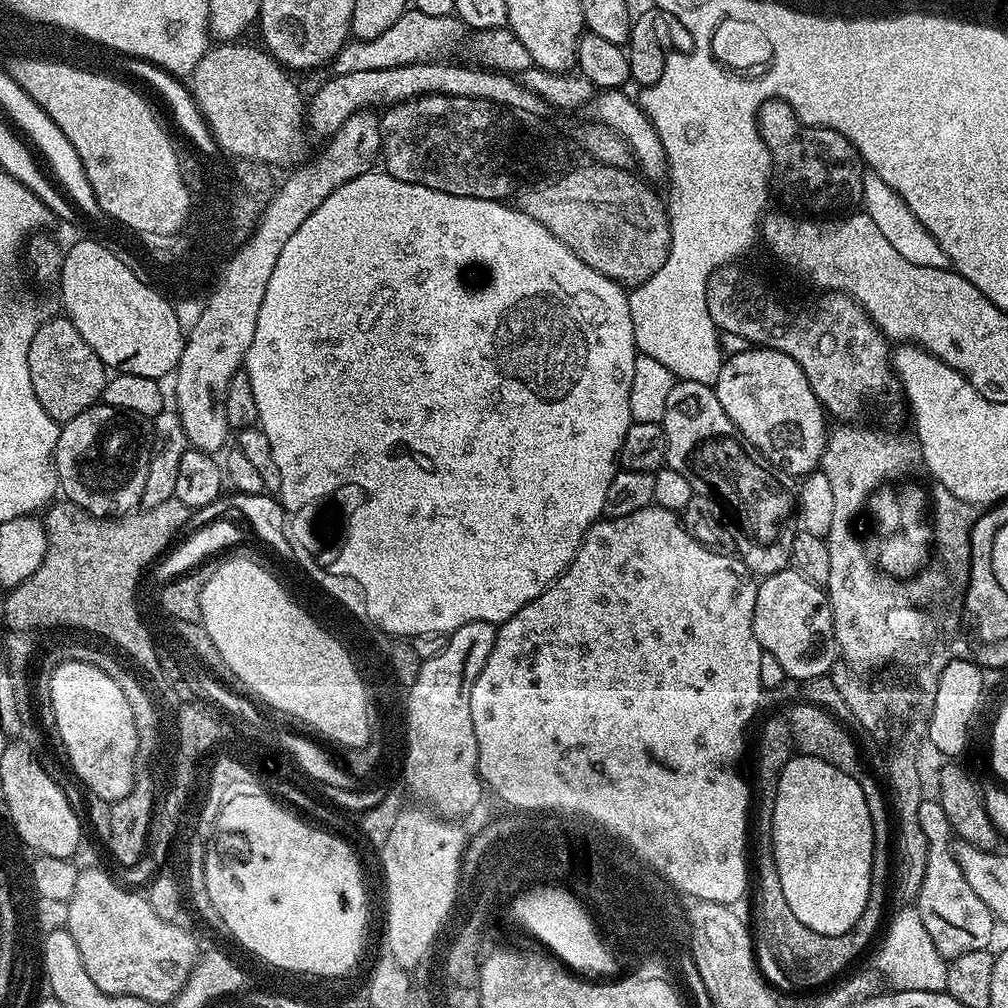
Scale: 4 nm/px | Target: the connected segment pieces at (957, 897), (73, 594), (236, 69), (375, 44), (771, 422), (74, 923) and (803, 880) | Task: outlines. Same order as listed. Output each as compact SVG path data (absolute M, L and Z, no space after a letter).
M921 799L916 805L918 810L918 826L922 826L922 834L926 834L926 874L920 887L920 894L914 901L914 907L922 918L922 926L926 926L934 946L951 961L962 954L970 954L970 950L982 950L991 945L992 931L998 928L998 921L992 911L974 894L970 882L962 874L962 866L958 866L954 851L954 833L946 818L946 810L942 810L939 799Z
M173 498L158 506L140 508L115 518L99 518L89 515L77 504L63 503L53 503L43 513L48 545L42 566L38 566L30 578L26 578L3 597L6 625L84 624L84 628L96 628L96 632L103 633L103 639L112 637L112 640L124 644L124 648L134 650L134 654L141 656L147 664L152 664L154 657L144 637L144 628L140 628L140 624L136 624L136 616L132 616L132 580L136 579L136 571L148 557L160 551L160 548L168 552L173 541L188 528L189 508Z
M220 42L209 47L190 73L190 91L213 138L229 157L256 160L260 164L288 164L300 152L300 139L306 136L306 104L300 101L300 88L289 73L263 47L245 42Z
M406 10L390 26L390 30L382 30L378 38L369 40L349 39L342 50L338 50L335 60L330 68L335 75L354 74L357 70L390 70L407 64L419 64L432 62L443 52L448 52L456 44L456 35L462 31L455 15L435 16L434 14L422 14L415 10Z
M751 346L742 353L727 357L715 382L716 397L722 402L722 410L738 426L738 430L774 466L778 466L793 478L803 478L817 471L824 458L824 444L828 441L829 425L824 425L826 413L814 394L802 366L786 354L773 348Z
M84 868L74 886L74 894L66 902L68 918L66 930L78 946L82 966L94 981L94 986L111 996L133 996L142 998L154 1006L171 1005L183 989L192 968L197 964L196 940L187 932L188 928L163 921L155 913L148 900L136 892L119 888L100 868Z
M796 754L785 762L777 778L772 848L782 892L798 922L824 935L846 934L851 930L865 910L870 894L873 846L870 810L866 806L866 794L862 794L858 782L818 757Z

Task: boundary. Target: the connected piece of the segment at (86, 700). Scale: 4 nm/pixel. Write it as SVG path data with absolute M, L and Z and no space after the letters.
M70 658L52 669L46 695L59 716L62 738L68 740L68 753L75 758L87 791L109 802L126 798L136 781L139 738L134 714L121 687L98 666Z

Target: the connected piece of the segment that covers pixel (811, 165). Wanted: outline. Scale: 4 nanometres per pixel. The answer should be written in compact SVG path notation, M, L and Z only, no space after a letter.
M769 98L761 104L760 113L756 116L756 125L760 137L772 153L774 175L770 181L771 187L775 191L777 188L790 203L801 204L805 208L803 211L808 214L844 214L855 209L863 201L862 161L855 146L844 137L843 132L836 132L833 128L805 127L785 100L775 98Z

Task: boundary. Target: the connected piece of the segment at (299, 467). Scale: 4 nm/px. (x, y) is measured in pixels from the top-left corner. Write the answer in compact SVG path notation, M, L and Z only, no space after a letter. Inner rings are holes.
M373 170L373 171L371 171L371 172L367 172L367 173L366 173L366 174L362 174L362 175L361 175L361 176L359 176L359 177L358 177L358 178L350 178L350 182L346 182L346 183L345 183L345 184L343 184L343 185L342 185L342 186L338 186L338 190L334 190L334 194L330 194L330 198L326 198L326 199L325 199L325 200L324 200L324 201L323 201L323 202L322 202L322 206L318 206L318 210L314 210L314 214L310 214L310 218L306 218L306 222L302 222L302 226L298 226L298 230L294 230L294 235L293 235L293 236L291 236L291 238L290 238L290 242L286 242L286 246L282 246L282 254L278 254L278 262L277 262L277 264L276 264L276 265L275 265L275 266L274 266L274 274L270 274L270 282L266 282L266 294L265 294L265 295L264 295L264 297L263 297L263 298L262 298L262 306L261 306L261 307L260 307L260 309L259 309L259 310L258 310L258 326L254 326L254 342L250 342L250 350L249 350L249 351L248 351L248 353L247 353L247 354L246 354L246 358L245 358L245 359L244 359L244 363L243 363L243 365L242 365L242 368L243 368L243 370L244 370L244 371L245 371L245 372L248 372L248 374L249 374L249 378L250 378L250 385L251 385L251 389L252 389L252 390L253 390L253 392L254 392L254 403L255 403L255 405L256 405L256 406L257 406L257 421L258 421L258 427L259 427L259 428L261 428L261 429L262 429L262 430L263 430L263 432L264 432L264 433L265 433L265 434L266 434L266 438L270 438L270 446L271 446L271 447L272 447L272 449L273 449L273 450L274 450L274 462L275 462L275 463L276 463L276 464L277 464L277 466L278 466L278 474L282 474L282 482L281 482L281 483L280 483L280 486L279 486L279 489L278 489L278 499L279 499L279 501L280 501L280 503L281 503L281 505L282 505L282 507L283 507L283 509L284 509L284 511L285 511L285 513L287 513L287 515L288 515L288 516L289 516L289 517L290 517L290 516L291 516L291 514L293 514L293 512L300 512L300 520L290 520L290 528L304 528L304 532L300 532L300 538L299 538L299 540L304 540L304 544L312 544L312 540L328 540L328 536L332 536L332 540L336 540L336 572L348 572L348 576L356 576L356 580L360 580L360 584L364 584L364 592L365 592L365 593L367 593L367 598L368 598L368 603L367 603L367 604L368 604L368 608L372 608L372 616L376 616L376 622L377 622L377 626L378 626L378 627L380 627L380 629L382 629L382 631L383 631L383 630L384 630L384 629L385 629L385 628L389 628L389 629L390 629L390 632L389 632L389 636L391 636L391 637L395 637L395 638L411 638L411 637L414 637L414 636L421 636L421 635L422 635L422 634L434 634L434 633L435 633L435 632L439 632L439 633L441 633L441 634L450 634L450 633L452 633L452 632L453 632L453 631L454 631L454 630L458 630L458 629L459 629L459 628L461 628L461 627L462 627L462 626L466 626L466 622L490 622L490 623L491 623L491 624L494 624L494 625L497 625L497 626L499 626L499 625L501 625L501 624L503 624L503 623L504 623L504 621L506 621L506 620L508 620L508 619L509 619L509 618L510 618L510 617L512 617L512 616L513 616L513 615L514 615L514 614L518 614L518 610L522 610L522 606L526 606L526 605L527 605L527 604L529 604L529 603L530 603L530 602L534 602L534 598L538 598L538 594L542 594L542 590L546 590L546 589L547 589L547 588L549 588L549 587L550 587L550 585L551 585L551 584L553 584L553 582L554 582L554 581L555 581L555 580L557 580L557 579L558 579L558 578L559 578L559 577L560 577L560 575L561 575L561 574L563 574L563 573L564 573L564 571L566 571L566 569L567 569L567 568L568 568L568 563L570 563L570 561L571 561L571 560L573 560L573 558L574 558L574 557L576 557L576 552L577 552L577 551L578 551L578 549L579 549L579 548L580 548L580 546L581 546L581 544L583 544L583 542L584 542L584 537L585 537L585 536L587 536L587 534L588 534L588 529L589 529L589 528L591 528L591 527L592 527L592 525L593 525L593 524L595 524L595 523L596 523L596 521L597 521L597 520L599 520L599 519L601 519L601 516L602 516L602 513L603 513L603 510L604 510L604 507L605 507L605 506L606 506L606 490L610 490L610 482L611 482L611 481L612 481L612 480L613 480L613 479L614 479L614 478L615 478L615 476L616 476L616 474L617 474L617 471L618 471L618 461L619 461L619 458L620 458L620 451L621 451L621 450L622 450L622 438L626 438L626 430L630 430L630 426L631 426L631 425L632 425L632 423L633 423L633 422L634 422L634 421L633 421L633 418L632 418L632 415L631 415L631 414L630 414L630 381L631 381L631 380L633 380L633 378L634 378L634 362L635 362L635 361L636 361L636 358L637 358L637 355L638 355L638 351L637 351L637 348L636 348L636 344L635 344L635 338L634 338L634 327L633 327L633 323L632 323L632 321L631 321L631 316L630 316L630 302L629 302L629 301L628 301L628 295L629 295L629 293L628 293L628 292L627 292L627 291L626 291L626 288L625 288L625 285L622 285L622 284L619 284L619 282L618 282L618 281L617 281L617 280L611 280L611 279L610 279L610 278L606 278L606 277L605 277L605 276L603 276L603 275L602 275L602 274L598 274L598 270L594 270L594 269L593 269L593 268L591 268L591 267L590 267L590 266L586 266L586 262L582 262L582 258L578 258L578 254L574 254L574 250L570 250L570 246L566 246L566 245L565 245L565 244L563 244L563 243L562 243L562 242L560 242L560 241L559 241L559 240L558 240L558 238L556 238L556 237L555 237L555 236L554 236L554 234L550 234L550 230L546 230L546 226L542 226L542 222L536 222L536 221L535 221L535 220L534 220L534 218L530 218L530 214L522 214L522 213L521 213L521 212L520 212L520 210L519 210L519 208L517 208L517 207L515 207L515 206L509 206L509 208L507 208L507 206L506 206L506 205L507 205L507 203L504 203L504 202L501 202L501 201L499 201L499 200L487 200L487 199L486 199L486 198L470 198L470 197L469 197L469 196L455 196L455 195L454 195L454 194L446 194L446 193L445 193L445 192L443 192L443 191L442 191L442 190L430 190L430 186L422 186L422 185L421 185L421 184L415 184L415 183L414 183L414 182L402 182L402 181L401 181L401 180L399 180L399 179L398 179L398 178L394 178L394 177L393 177L393 176L391 176L391 175L390 175L390 173L388 173L388 172L386 172L386 171L383 171L383 170ZM332 512L336 512L336 524L332 524L332 528L328 528L328 536L312 536L312 532L308 532L308 528L312 528L312 520L316 520L316 516L320 516L320 520L328 520L328 516L332 516Z

